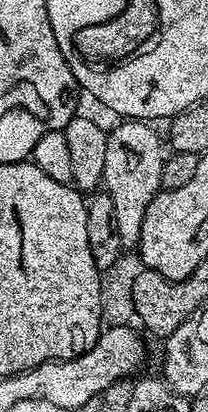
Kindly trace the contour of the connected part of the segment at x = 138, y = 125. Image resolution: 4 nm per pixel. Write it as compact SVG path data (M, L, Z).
M123 120L120 126L107 135L105 172L102 189L113 200L113 212L117 212L117 236L124 251L134 251L139 244L141 224L149 204L161 189L161 168L165 157L165 142L159 139L154 125L143 120Z

